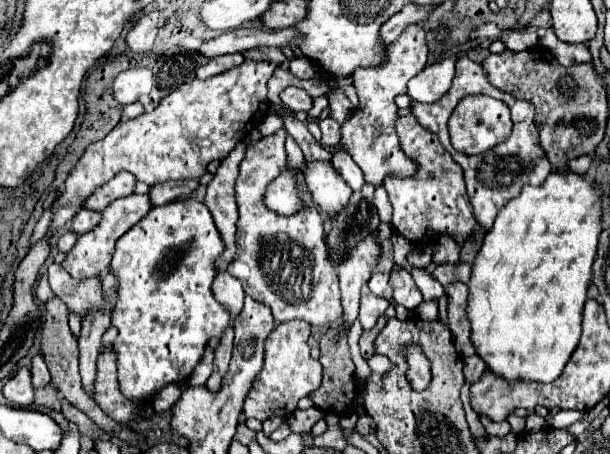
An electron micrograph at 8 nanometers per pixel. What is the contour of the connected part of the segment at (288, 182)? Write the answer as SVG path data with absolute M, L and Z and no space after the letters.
M286 138L286 154L288 154L288 168L284 168L278 178L272 180L264 194L264 204L272 208L280 216L292 216L304 208L296 178L300 176L300 166L304 164L304 154L296 146L294 138Z

